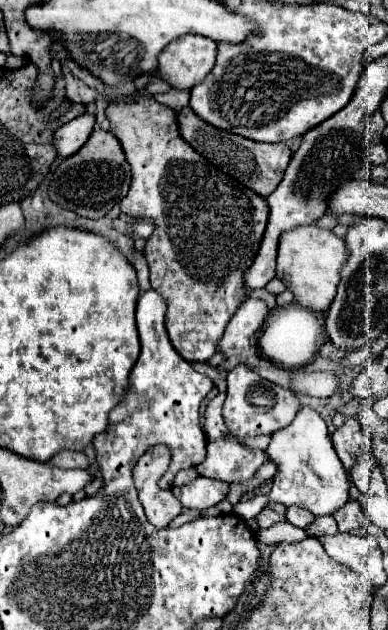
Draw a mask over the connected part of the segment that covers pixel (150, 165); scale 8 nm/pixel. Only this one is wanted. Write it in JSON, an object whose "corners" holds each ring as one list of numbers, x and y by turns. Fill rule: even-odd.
{"corners":[[147,89,139,91,137,99,127,97,127,101,109,103,105,107,105,115,111,121,111,133,123,145,133,173,129,193,123,201,119,201,121,213,131,217,153,217,155,221,155,229,145,245,145,257,151,271,151,287,167,303,165,327,169,339,177,353,181,353,187,361,205,363,217,351,217,341,221,339,225,325,247,299,243,273,249,269,259,251,259,243,267,227,267,201,219,171,193,147,189,147,179,135,175,111,157,103]]}

